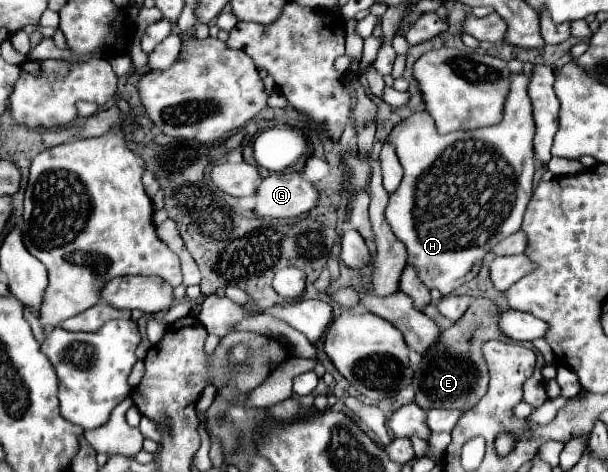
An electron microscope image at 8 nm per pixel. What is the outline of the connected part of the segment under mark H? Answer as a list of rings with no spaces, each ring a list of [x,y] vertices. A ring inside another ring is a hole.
[[[511,74],[505,114],[503,120],[495,126],[477,128],[469,132],[451,132],[441,136],[435,128],[431,114],[415,112],[407,120],[399,122],[387,136],[387,140],[393,142],[399,162],[403,166],[403,180],[399,188],[389,196],[385,218],[393,234],[407,248],[407,266],[415,266],[419,280],[429,290],[437,288],[443,296],[447,296],[461,284],[473,280],[479,274],[483,258],[503,238],[515,234],[521,228],[523,212],[531,200],[531,182],[535,172],[535,156],[531,144],[535,124],[527,86],[529,78],[525,74]]]

